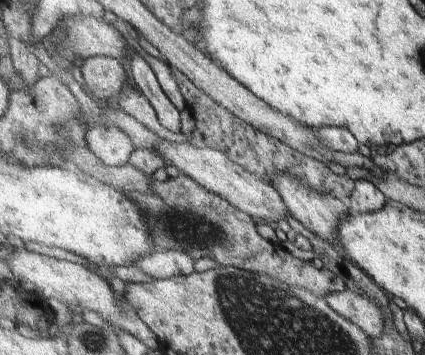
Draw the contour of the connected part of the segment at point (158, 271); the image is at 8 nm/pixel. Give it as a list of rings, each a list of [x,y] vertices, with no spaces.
[[[156,248],[151,255],[139,257],[133,266],[145,271],[155,280],[180,277],[196,273],[197,261],[187,253]]]

